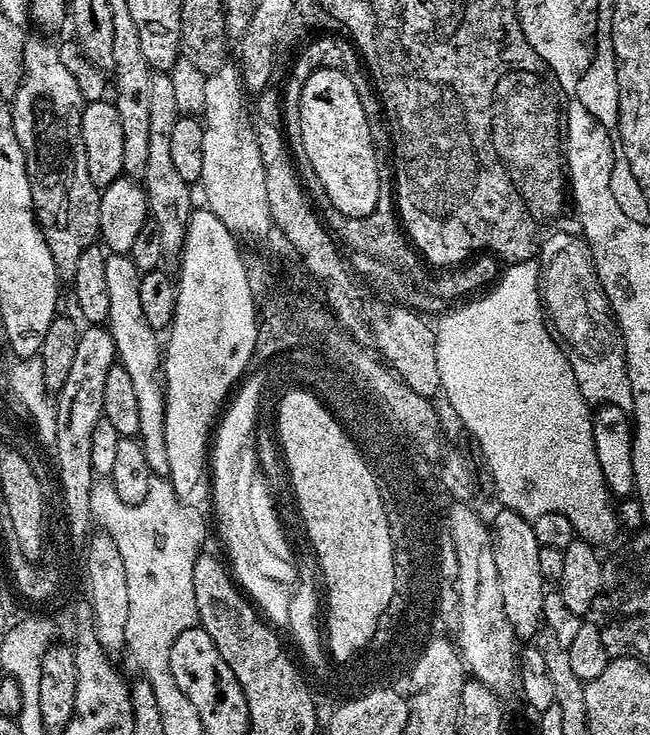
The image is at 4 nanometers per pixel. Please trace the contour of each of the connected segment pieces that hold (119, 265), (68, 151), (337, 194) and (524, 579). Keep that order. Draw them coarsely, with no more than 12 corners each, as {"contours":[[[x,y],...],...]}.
{"contours":[[[109,254],[118,363],[138,397],[153,477],[168,474],[162,340],[146,323],[131,255]],[[24,41],[10,101],[36,223],[71,282],[100,235],[85,101],[59,47]],[[356,81],[302,86],[306,158],[342,214],[376,209],[380,169]],[[490,519],[494,566],[513,637],[542,627],[546,585],[532,520]]]}

